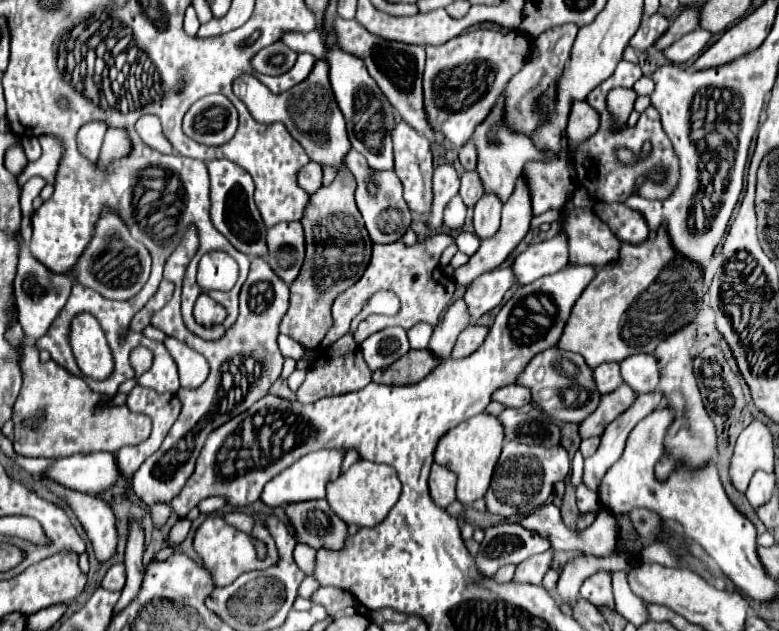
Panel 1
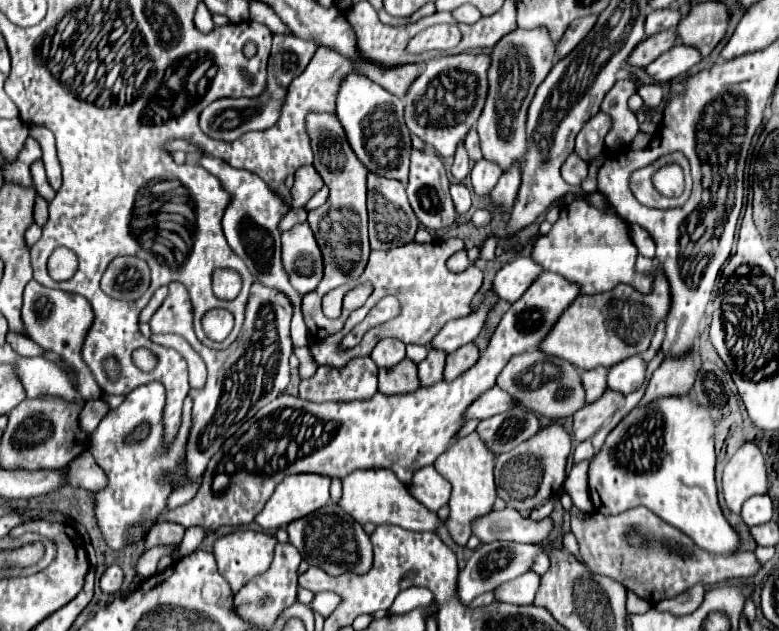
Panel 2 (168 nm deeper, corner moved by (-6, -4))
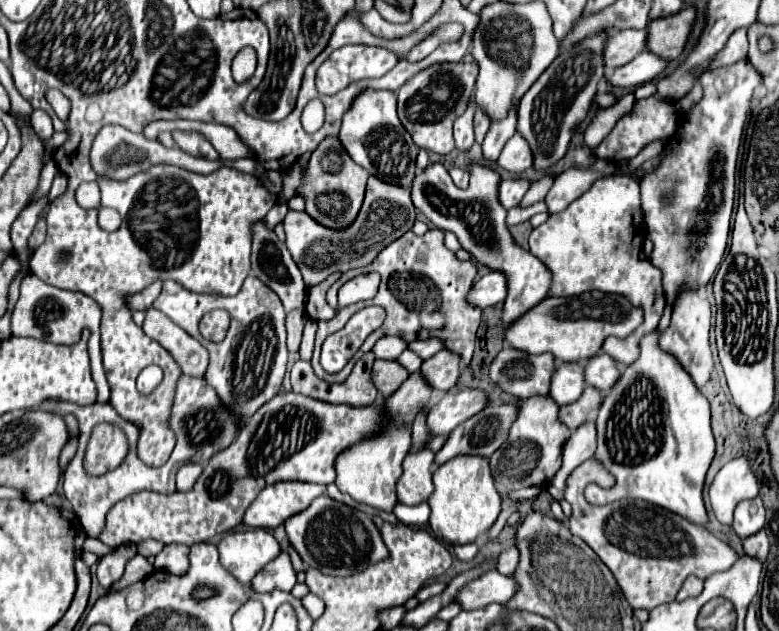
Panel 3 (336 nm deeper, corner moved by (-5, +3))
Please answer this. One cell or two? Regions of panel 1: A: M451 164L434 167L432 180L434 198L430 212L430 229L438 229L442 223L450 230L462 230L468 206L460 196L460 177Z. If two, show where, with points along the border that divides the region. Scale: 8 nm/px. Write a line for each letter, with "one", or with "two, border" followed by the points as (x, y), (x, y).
A: two, border (457, 194), (444, 206), (443, 222)

